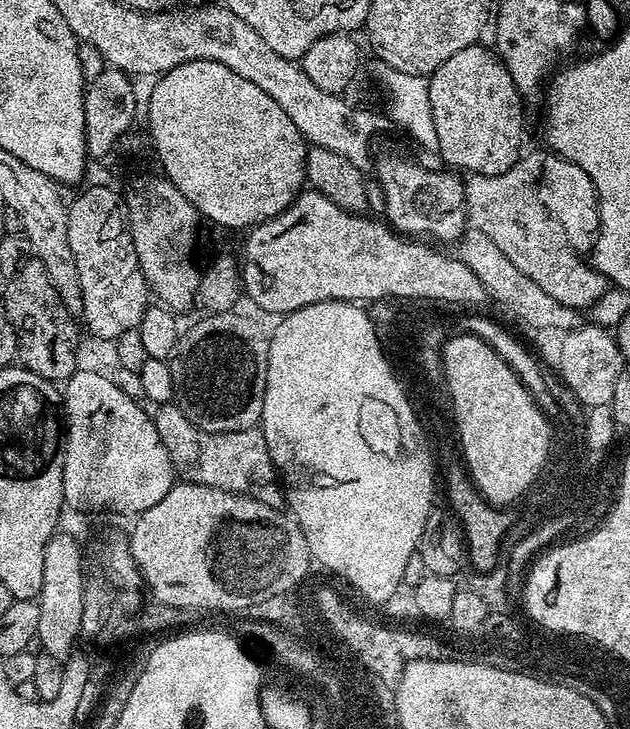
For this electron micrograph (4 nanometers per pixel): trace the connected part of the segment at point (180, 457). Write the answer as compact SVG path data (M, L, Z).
M176 402L159 405L155 409L152 421L158 430L158 438L162 438L162 446L166 446L166 454L170 454L170 462L175 475L181 481L214 486L218 490L226 490L227 492L238 492L258 502L264 502L266 506L271 508L280 508L285 503L285 493L278 483L278 473L270 458L270 450L266 446L264 433L259 427L237 432L207 432L199 428Z

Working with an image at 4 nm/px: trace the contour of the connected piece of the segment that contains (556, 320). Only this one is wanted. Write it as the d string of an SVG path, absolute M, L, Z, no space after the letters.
M468 226L460 236L458 247L460 247L458 259L466 266L470 266L474 274L478 274L478 282L485 293L491 299L493 296L506 311L513 312L524 323L541 328L544 332L561 331L560 333L567 334L586 322L585 313L581 309L562 306L562 302L550 298L546 290L538 290L537 284L531 278L526 278L526 274L522 274L522 270L518 270L518 266L514 266L514 262L510 262L510 258L506 258L506 254L502 254L498 246L494 246L494 241L486 238L486 234L482 234L482 230Z

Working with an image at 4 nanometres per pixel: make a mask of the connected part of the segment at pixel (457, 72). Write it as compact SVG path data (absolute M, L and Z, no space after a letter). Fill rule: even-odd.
M477 42L466 46L466 50L458 50L458 54L446 58L446 62L432 72L428 77L430 110L434 114L434 130L438 130L438 156L449 164L449 169L461 168L464 174L497 176L513 168L522 158L525 101L514 86L514 78L510 78L510 70L506 70L491 47L482 45Z

